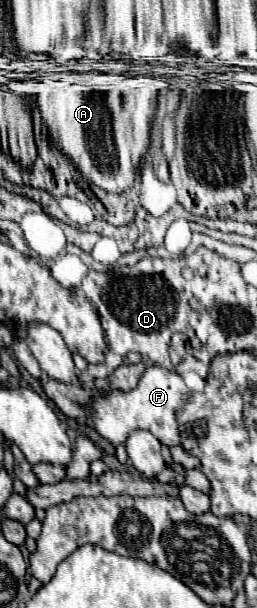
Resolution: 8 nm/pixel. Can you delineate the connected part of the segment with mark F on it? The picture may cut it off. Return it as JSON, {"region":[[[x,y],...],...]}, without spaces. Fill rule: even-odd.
{"region":[[[150,365],[132,391],[120,391],[120,389],[104,391],[102,395],[96,395],[90,403],[86,403],[88,409],[86,421],[114,447],[124,443],[134,429],[146,429],[154,433],[160,439],[160,443],[172,447],[180,443],[176,411],[184,405],[186,397],[188,397],[188,387],[184,385],[182,377],[176,371],[164,371],[158,365]]]}

